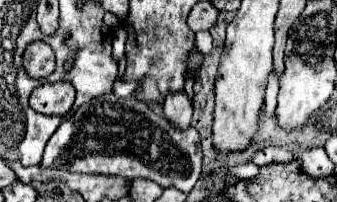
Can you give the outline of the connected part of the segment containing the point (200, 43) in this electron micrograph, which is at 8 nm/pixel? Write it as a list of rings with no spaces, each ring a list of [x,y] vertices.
[[[200,31],[200,33],[196,33],[196,47],[198,47],[204,55],[210,55],[210,53],[212,53],[212,47],[214,47],[214,43],[212,43],[212,35],[210,35],[208,31]]]

